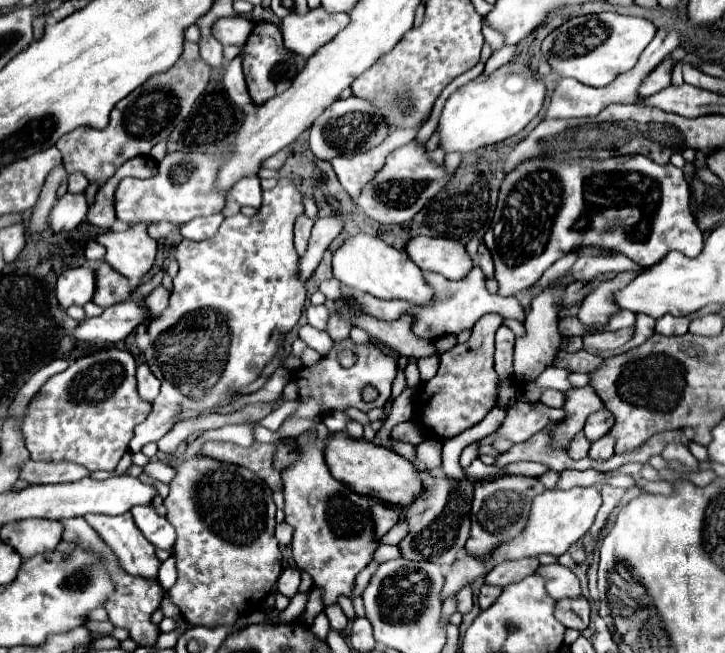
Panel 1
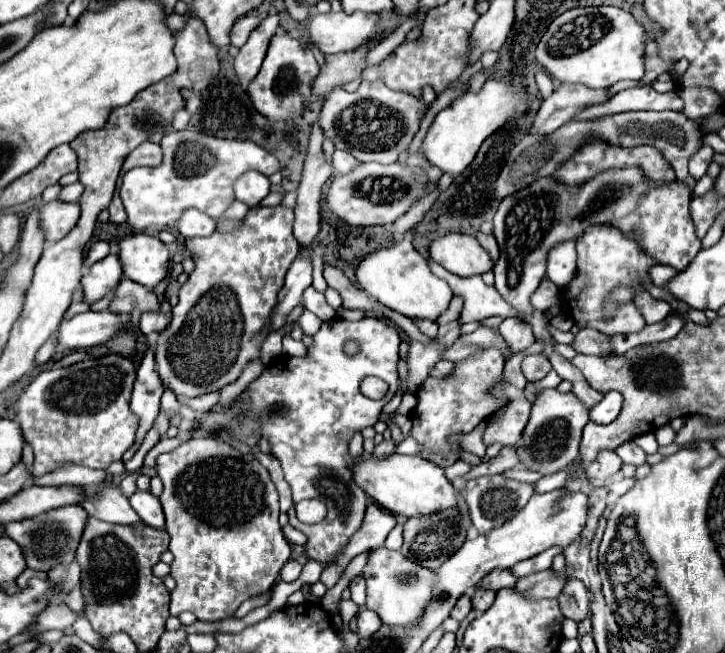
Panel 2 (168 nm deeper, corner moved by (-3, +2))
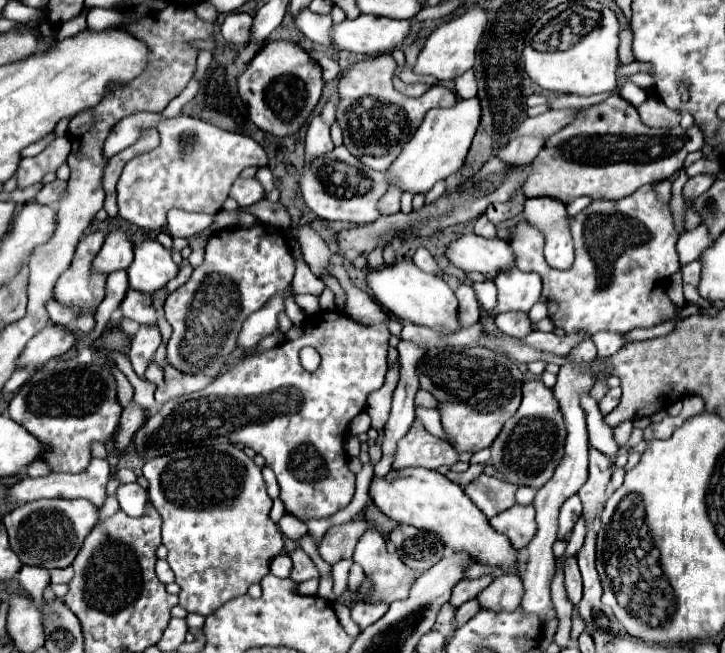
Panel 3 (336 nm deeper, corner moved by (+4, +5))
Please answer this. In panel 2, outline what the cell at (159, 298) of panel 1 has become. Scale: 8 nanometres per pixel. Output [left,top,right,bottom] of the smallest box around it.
[140,309,168,335]

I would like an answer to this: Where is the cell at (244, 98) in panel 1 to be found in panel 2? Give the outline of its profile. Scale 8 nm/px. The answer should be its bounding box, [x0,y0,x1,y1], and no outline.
[234,17,278,81]

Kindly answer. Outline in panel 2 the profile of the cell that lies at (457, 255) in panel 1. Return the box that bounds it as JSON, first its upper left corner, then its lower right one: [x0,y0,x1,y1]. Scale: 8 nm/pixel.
[430,233,492,277]

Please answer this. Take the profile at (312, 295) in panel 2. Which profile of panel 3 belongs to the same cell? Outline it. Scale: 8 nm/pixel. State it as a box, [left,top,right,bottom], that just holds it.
[293,262,325,296]

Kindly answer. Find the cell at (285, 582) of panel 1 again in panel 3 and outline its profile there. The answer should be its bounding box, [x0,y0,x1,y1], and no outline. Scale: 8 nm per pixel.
[271,554,291,578]

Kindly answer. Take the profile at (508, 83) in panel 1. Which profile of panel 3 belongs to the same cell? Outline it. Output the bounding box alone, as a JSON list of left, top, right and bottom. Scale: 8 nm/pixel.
[385,98,481,194]

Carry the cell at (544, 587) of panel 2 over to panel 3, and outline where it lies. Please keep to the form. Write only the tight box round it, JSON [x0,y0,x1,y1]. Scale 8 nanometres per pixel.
[477,574,523,612]

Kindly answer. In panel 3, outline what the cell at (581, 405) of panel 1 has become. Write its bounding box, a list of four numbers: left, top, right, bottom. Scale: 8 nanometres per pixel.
[489,380,565,488]

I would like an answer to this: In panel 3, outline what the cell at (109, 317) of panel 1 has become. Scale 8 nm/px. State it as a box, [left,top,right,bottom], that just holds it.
[19,324,73,370]

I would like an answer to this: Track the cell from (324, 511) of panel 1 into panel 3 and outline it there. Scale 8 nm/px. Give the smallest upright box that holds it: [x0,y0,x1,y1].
[133,310,389,522]

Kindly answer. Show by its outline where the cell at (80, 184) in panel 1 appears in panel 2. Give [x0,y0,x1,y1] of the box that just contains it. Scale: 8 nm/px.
[58,181,84,201]

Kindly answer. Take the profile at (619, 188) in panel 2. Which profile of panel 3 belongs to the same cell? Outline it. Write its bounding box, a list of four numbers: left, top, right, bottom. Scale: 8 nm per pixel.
[487,268,541,316]

